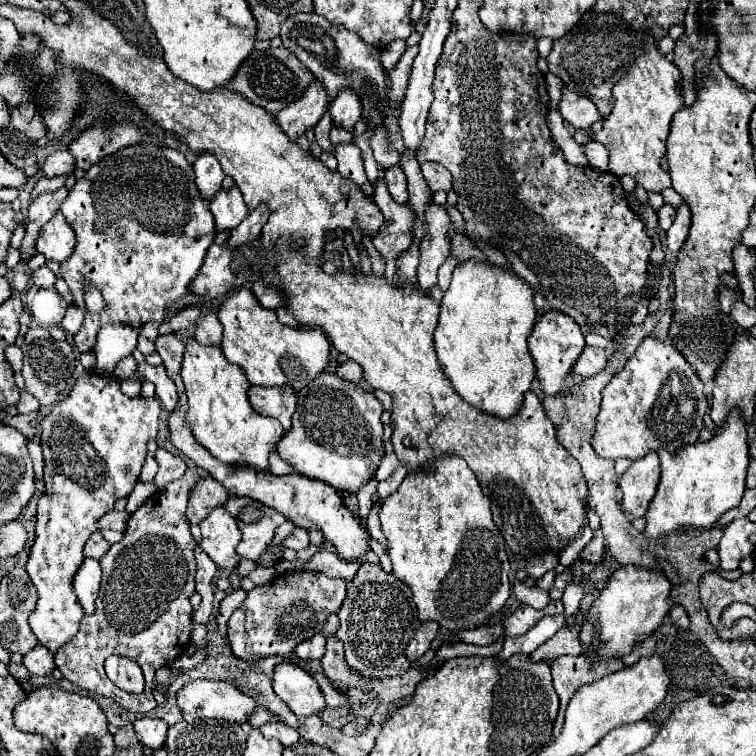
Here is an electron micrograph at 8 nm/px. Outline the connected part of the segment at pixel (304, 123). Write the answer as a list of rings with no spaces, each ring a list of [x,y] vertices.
[[[314,79],[300,99],[296,99],[292,105],[276,113],[276,123],[284,129],[290,141],[296,141],[298,135],[304,135],[306,129],[314,127],[320,121],[326,109],[328,109],[326,87],[324,83]]]

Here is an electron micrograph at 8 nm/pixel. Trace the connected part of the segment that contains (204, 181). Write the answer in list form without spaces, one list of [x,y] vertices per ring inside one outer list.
[[[200,153],[194,163],[194,173],[196,173],[196,185],[202,199],[212,201],[214,195],[222,189],[224,173],[220,169],[220,163],[212,157],[212,153]]]

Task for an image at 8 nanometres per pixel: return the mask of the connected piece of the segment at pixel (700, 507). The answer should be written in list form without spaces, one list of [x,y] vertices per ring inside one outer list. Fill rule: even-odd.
[[[732,409],[728,413],[726,423],[720,427],[720,433],[716,433],[710,441],[696,441],[690,443],[674,453],[660,449],[660,463],[662,463],[662,477],[660,477],[660,485],[658,491],[650,503],[650,509],[646,513],[646,529],[644,535],[648,539],[658,539],[658,535],[662,533],[674,533],[680,531],[684,527],[694,527],[694,529],[712,529],[714,523],[720,519],[722,513],[726,513],[728,509],[740,505],[740,499],[744,495],[744,479],[746,479],[746,469],[748,469],[748,441],[746,441],[746,425],[740,417],[738,409]]]

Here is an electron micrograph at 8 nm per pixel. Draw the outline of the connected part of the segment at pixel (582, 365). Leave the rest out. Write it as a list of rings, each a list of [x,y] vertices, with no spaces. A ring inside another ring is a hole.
[[[586,345],[580,353],[580,357],[576,359],[576,363],[572,365],[572,373],[582,375],[582,377],[592,377],[592,375],[600,373],[606,367],[606,363],[608,363],[608,357],[606,357],[604,349]]]

